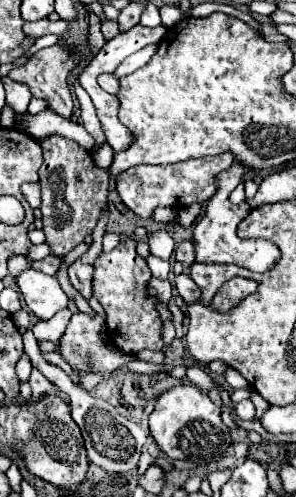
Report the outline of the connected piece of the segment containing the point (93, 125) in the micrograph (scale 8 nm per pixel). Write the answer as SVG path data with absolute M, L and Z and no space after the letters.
M75 80L73 84L75 88L75 94L77 94L77 100L81 104L81 124L87 128L87 132L97 140L97 142L105 142L105 136L103 136L103 130L101 130L101 124L97 120L97 114L95 114L95 106L89 98L89 94L81 88L79 80Z

